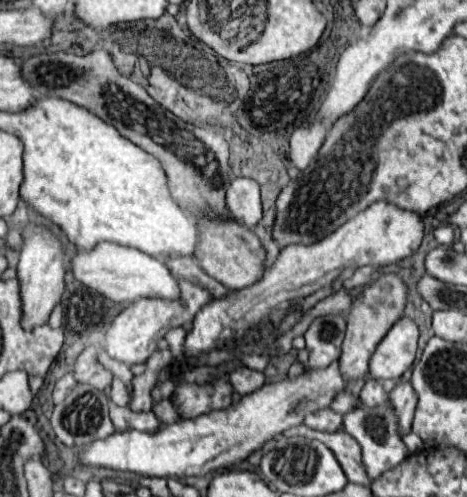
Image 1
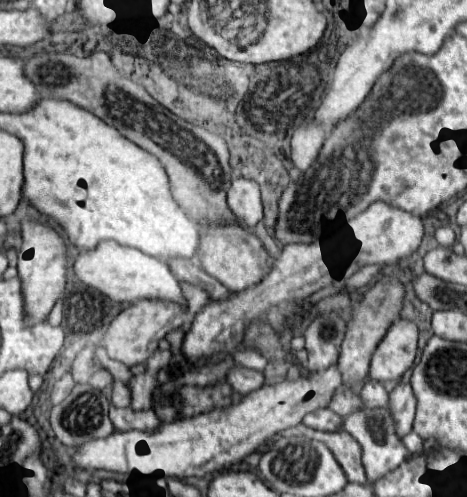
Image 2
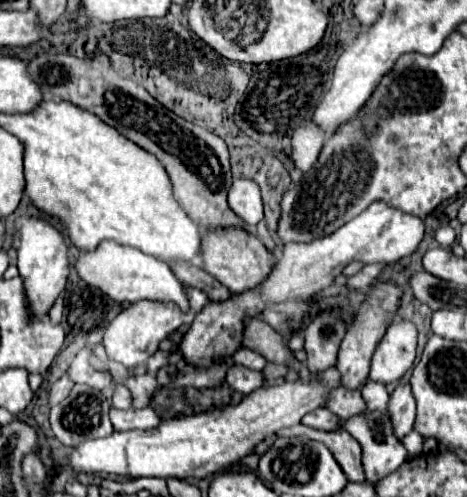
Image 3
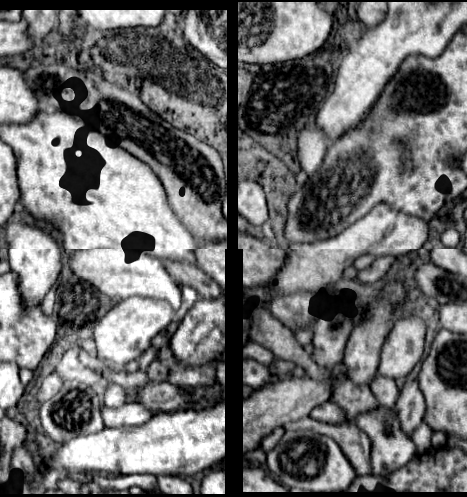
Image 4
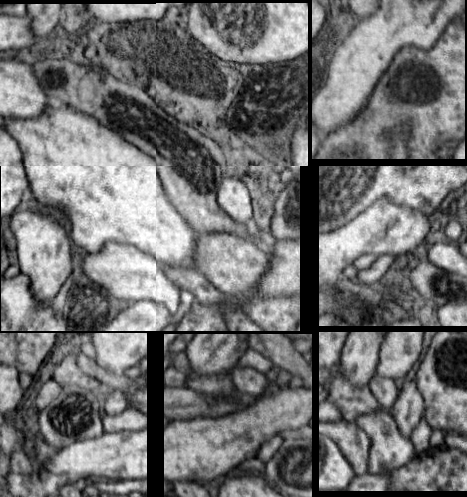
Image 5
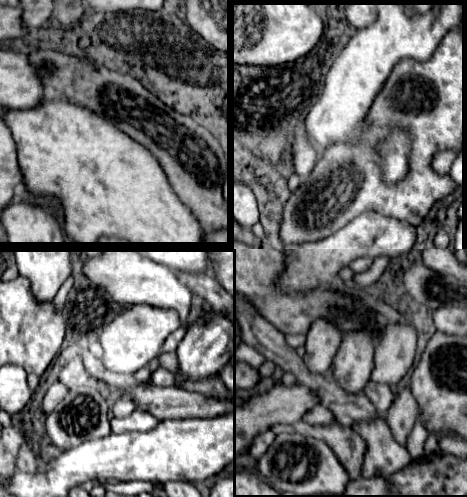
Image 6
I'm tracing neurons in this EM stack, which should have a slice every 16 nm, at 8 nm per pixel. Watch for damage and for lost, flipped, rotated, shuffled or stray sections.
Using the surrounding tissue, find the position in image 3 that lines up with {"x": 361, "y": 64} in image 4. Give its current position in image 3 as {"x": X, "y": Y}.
{"x": 357, "y": 62}

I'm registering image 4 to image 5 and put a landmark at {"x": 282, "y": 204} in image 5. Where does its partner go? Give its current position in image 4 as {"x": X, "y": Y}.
{"x": 298, "y": 207}

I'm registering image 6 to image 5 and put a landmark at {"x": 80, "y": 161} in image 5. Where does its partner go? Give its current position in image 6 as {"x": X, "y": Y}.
{"x": 73, "y": 151}

